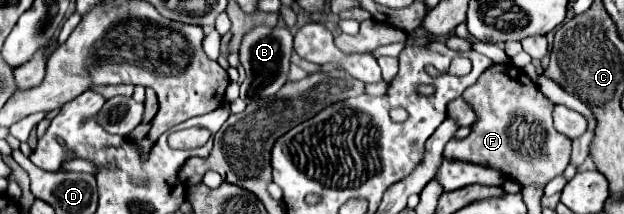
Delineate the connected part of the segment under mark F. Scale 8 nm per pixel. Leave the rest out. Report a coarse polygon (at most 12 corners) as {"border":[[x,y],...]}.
{"border":[[514,65],[462,97],[478,121],[444,157],[502,169],[522,187],[564,173],[570,139]]}

